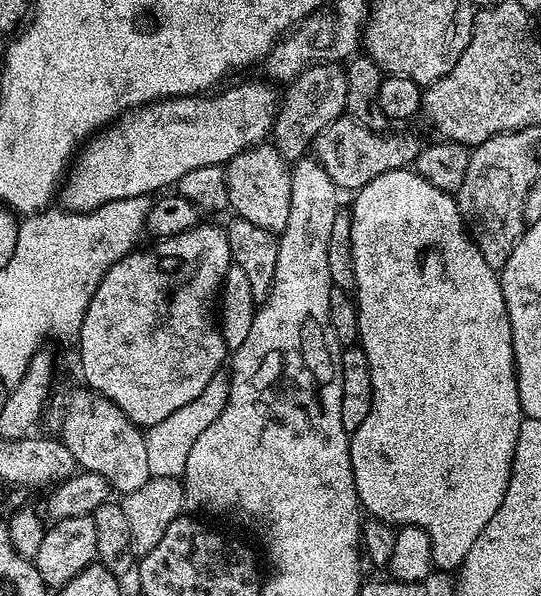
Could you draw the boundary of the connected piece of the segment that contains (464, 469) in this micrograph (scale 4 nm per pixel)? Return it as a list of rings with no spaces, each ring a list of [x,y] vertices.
[[[414,170],[381,173],[381,177],[369,181],[369,185],[354,192],[353,199],[355,204],[349,208],[349,214],[355,274],[353,298],[359,308],[358,346],[362,347],[365,357],[369,357],[369,373],[373,377],[373,409],[369,409],[369,417],[365,417],[359,428],[349,435],[351,468],[353,481],[357,485],[359,506],[370,518],[380,519],[383,523],[425,529],[431,542],[432,564],[438,570],[440,567],[443,571],[458,572],[458,567],[468,562],[469,549],[476,547],[478,538],[505,497],[517,449],[517,437],[525,418],[519,400],[519,382],[515,376],[513,333],[509,325],[509,313],[505,309],[503,280],[500,272],[491,268],[485,257],[481,257],[481,249],[477,249],[468,235],[456,196],[429,185]]]

